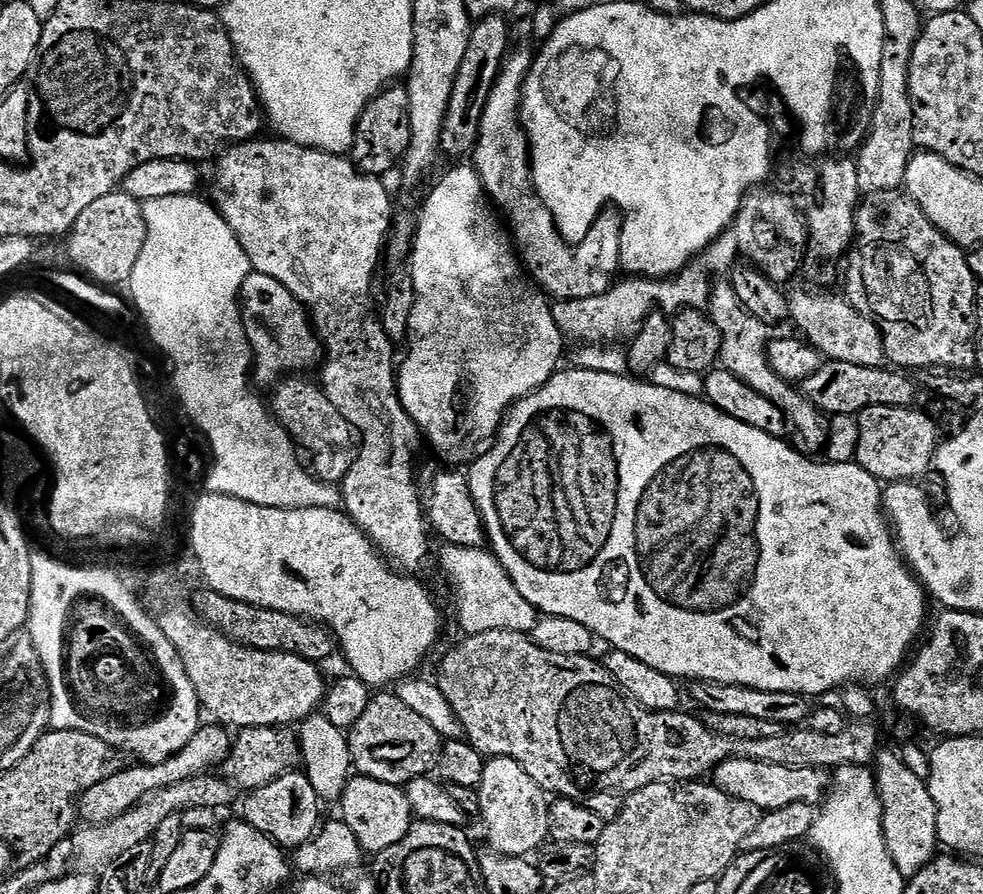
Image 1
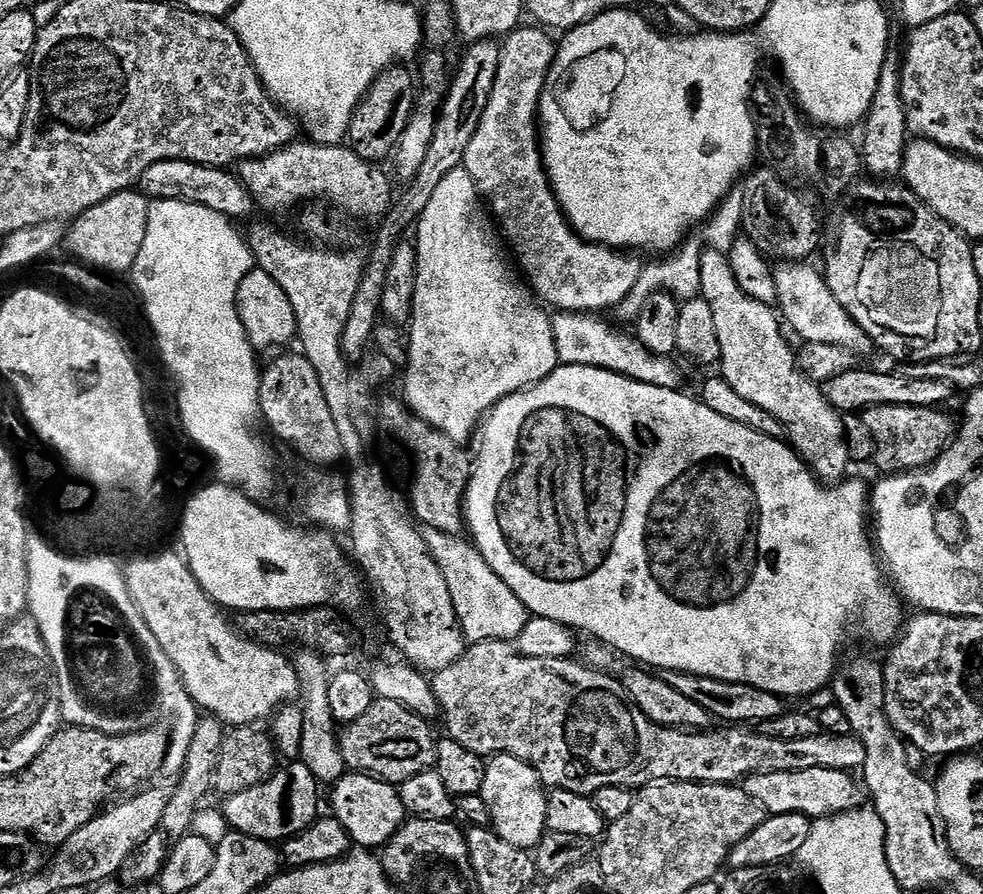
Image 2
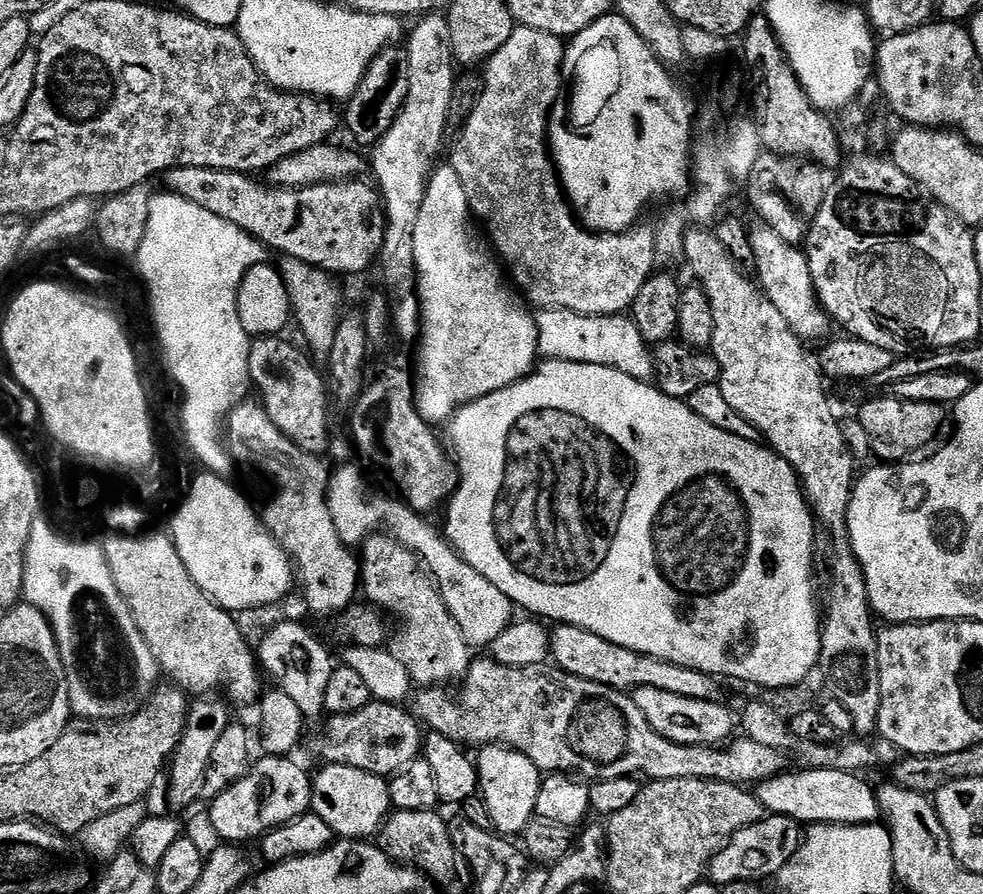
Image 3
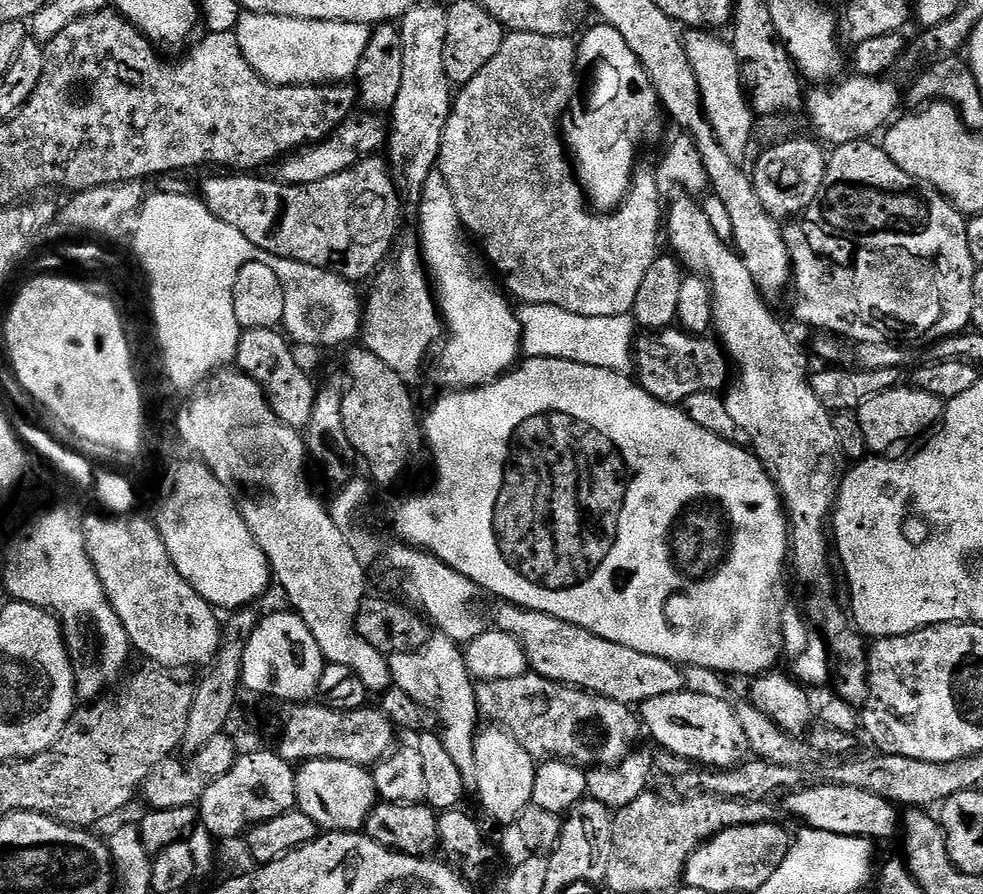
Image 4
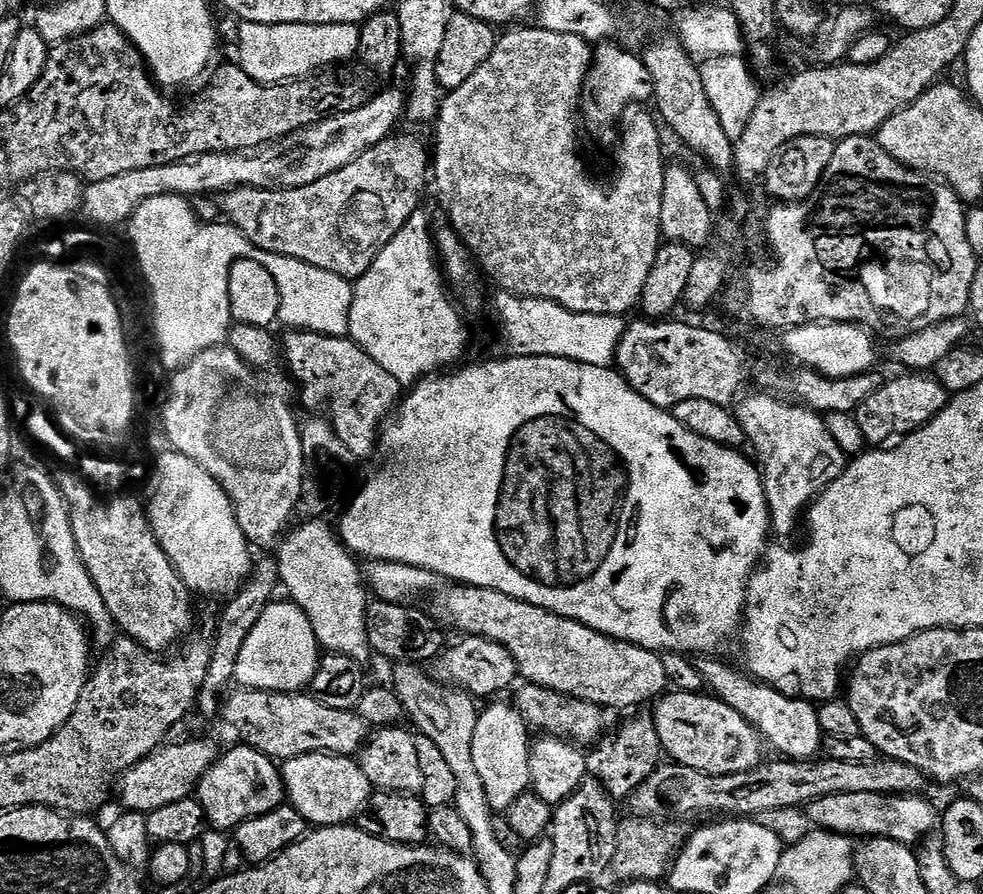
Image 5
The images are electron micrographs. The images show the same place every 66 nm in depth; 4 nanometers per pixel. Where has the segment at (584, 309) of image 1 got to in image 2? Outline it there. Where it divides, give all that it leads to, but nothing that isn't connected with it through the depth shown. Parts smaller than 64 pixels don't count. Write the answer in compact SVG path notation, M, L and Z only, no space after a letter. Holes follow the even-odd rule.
M736 186L720 201L720 207L712 213L707 223L699 229L699 232L701 231L700 236L695 236L696 234L689 235L667 258L657 259L660 260L657 264L645 263L641 267L638 282L634 282L634 290L630 290L630 294L626 294L626 298L622 298L622 302L616 305L614 315L620 320L634 322L638 318L642 306L645 305L646 298L650 298L650 294L658 294L659 292L668 292L680 302L697 299L700 296L700 287L702 286L700 263L705 253L703 248L710 246L711 251L727 254L732 248L732 241L741 235L743 227L744 190L743 187Z

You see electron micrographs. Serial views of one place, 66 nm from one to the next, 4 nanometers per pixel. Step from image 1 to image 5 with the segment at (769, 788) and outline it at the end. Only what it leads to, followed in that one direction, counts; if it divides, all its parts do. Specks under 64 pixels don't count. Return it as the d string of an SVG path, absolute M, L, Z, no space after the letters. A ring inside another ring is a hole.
M830 794L807 805L806 811L817 829L849 834L854 838L880 837L916 846L931 837L938 828L938 808L919 796L883 796L882 794Z

